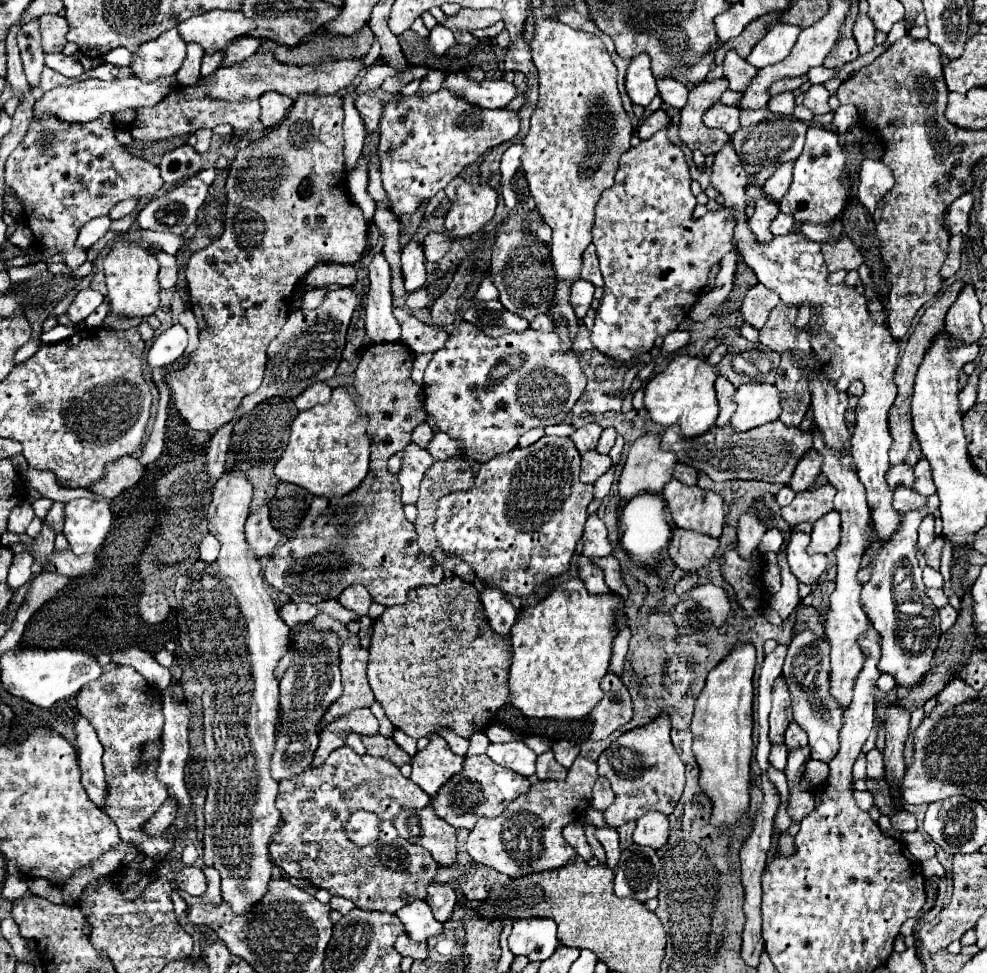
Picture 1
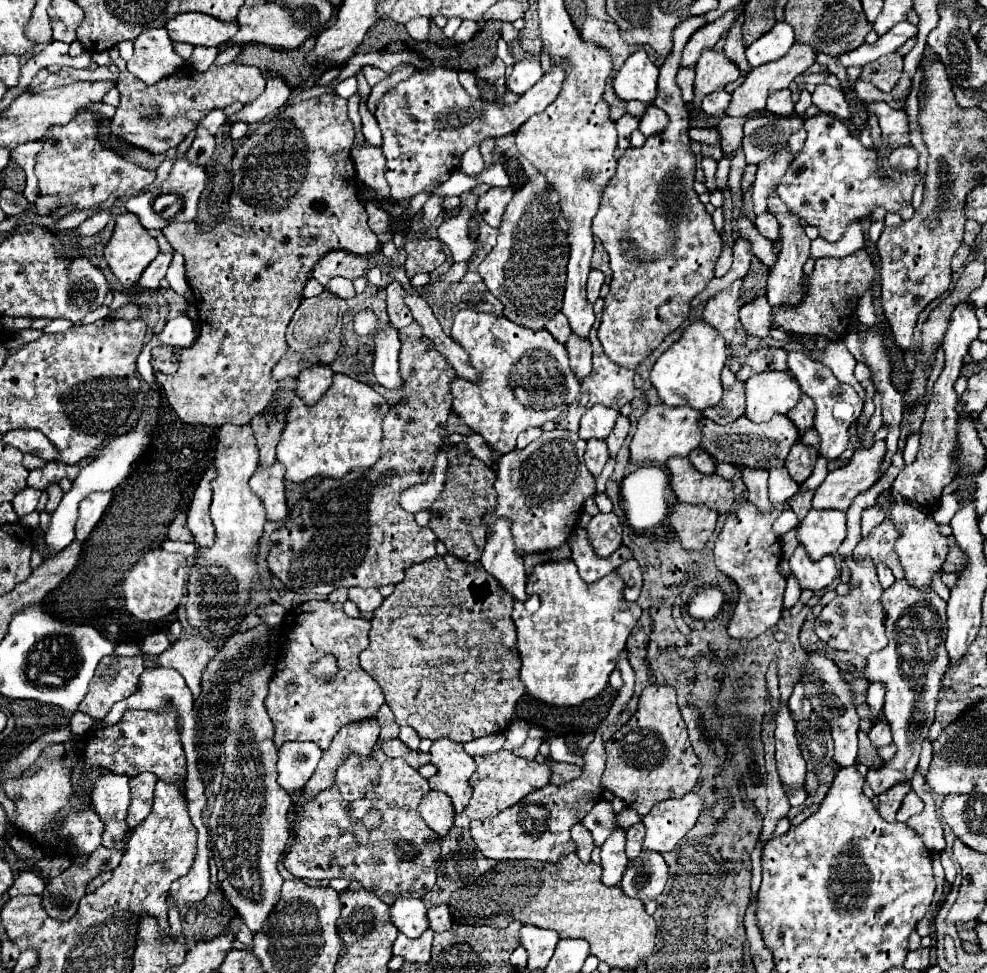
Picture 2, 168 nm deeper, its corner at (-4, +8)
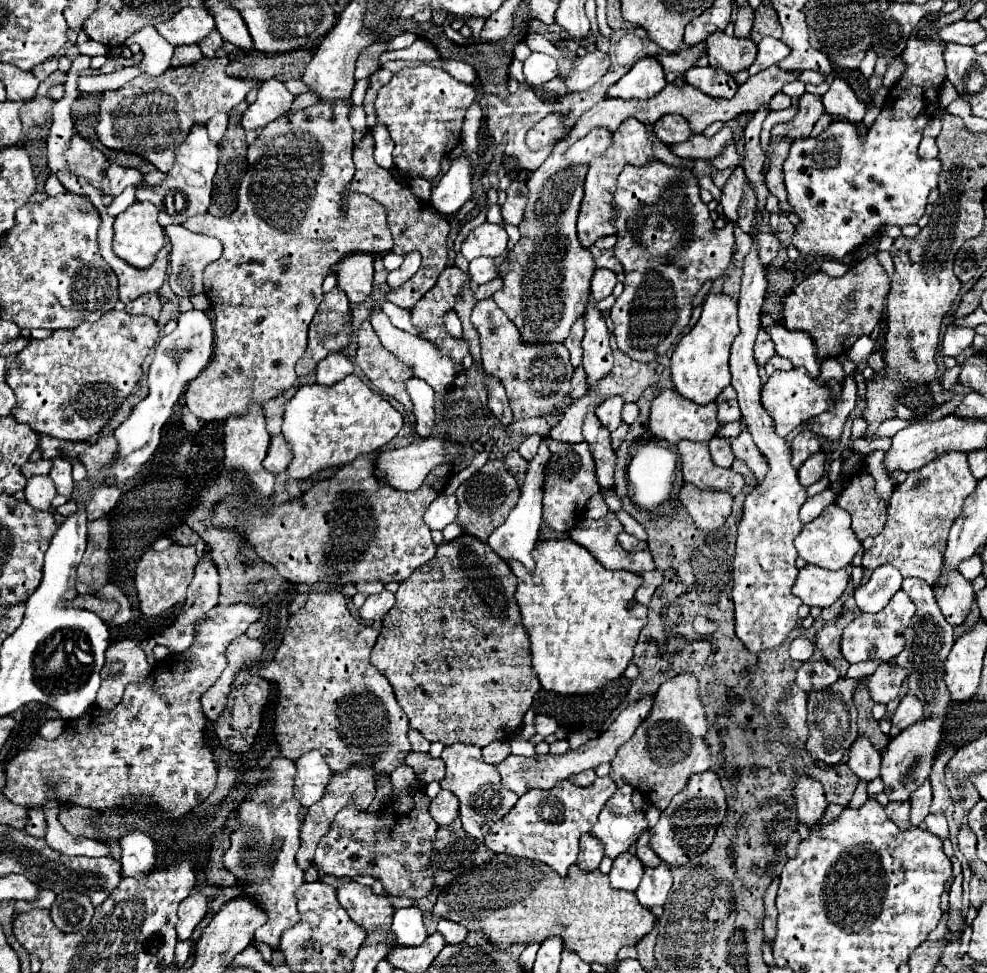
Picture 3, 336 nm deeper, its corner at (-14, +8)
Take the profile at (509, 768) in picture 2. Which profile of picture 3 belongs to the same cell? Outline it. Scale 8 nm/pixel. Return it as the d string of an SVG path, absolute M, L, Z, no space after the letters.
M652 696L650 698L642 698L634 704L630 704L628 708L624 708L620 712L620 716L610 724L610 728L600 734L596 740L590 740L586 744L582 744L578 750L572 750L572 752L566 752L566 754L560 754L560 756L552 756L552 754L536 754L536 756L530 756L530 758L524 758L524 756L508 756L504 762L500 762L496 766L498 774L502 776L502 786L510 792L514 792L518 798L524 796L528 790L532 788L540 788L540 790L550 790L554 788L556 782L560 780L568 780L572 778L574 774L578 772L584 772L584 770L594 770L596 766L600 766L602 762L610 762L618 748L634 734L634 730L638 728L638 724L650 714L650 708L652 708Z

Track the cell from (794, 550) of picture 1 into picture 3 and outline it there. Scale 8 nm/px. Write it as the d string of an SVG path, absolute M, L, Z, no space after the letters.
M806 564L800 568L798 580L794 584L794 594L806 604L806 606L832 606L842 592L846 590L850 580L850 574L846 568L840 570L822 570L818 566Z

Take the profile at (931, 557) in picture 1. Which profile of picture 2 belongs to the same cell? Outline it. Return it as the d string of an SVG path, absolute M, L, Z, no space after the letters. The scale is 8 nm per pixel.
M952 536L948 540L950 540L950 552L948 552L948 558L944 562L944 572L958 572L958 568L964 566L966 556L964 556L964 552L960 552L960 548L956 548Z

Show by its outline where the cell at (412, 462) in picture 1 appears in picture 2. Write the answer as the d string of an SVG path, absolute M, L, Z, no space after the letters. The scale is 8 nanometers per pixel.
M440 452L430 478L424 484L416 484L414 488L408 488L408 492L402 492L400 496L402 508L406 508L406 512L412 512L412 514L430 510L432 504L440 498L440 492L444 488L446 468L448 468L448 456L446 452Z

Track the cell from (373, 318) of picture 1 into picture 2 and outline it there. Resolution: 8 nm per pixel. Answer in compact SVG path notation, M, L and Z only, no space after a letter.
M380 328L374 336L376 354L374 354L374 378L380 386L400 390L402 388L402 376L398 370L398 352L400 352L400 340L396 328Z

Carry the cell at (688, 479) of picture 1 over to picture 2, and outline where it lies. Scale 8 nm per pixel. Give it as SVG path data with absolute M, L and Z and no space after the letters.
M702 448L692 450L688 458L690 458L690 462L694 464L694 468L696 468L698 472L702 472L702 474L712 474L714 468L716 468L716 462L712 460L712 456L708 456Z

